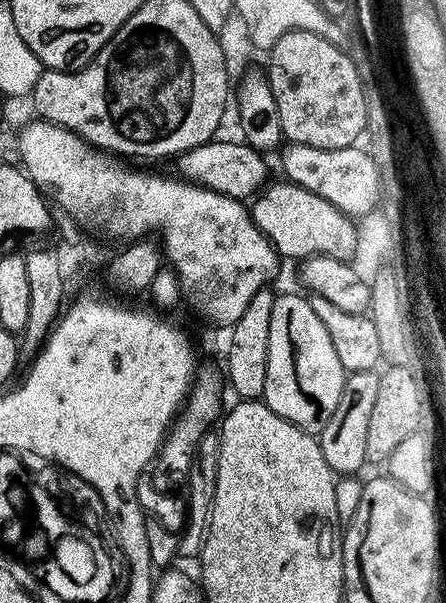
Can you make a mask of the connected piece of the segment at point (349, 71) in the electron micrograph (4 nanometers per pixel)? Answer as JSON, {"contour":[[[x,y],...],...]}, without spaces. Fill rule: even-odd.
{"contour":[[[287,32],[266,53],[267,85],[277,98],[277,118],[281,122],[284,137],[292,144],[317,146],[321,150],[350,148],[360,135],[364,135],[366,120],[365,94],[357,66],[350,60],[342,47],[312,32]]]}

